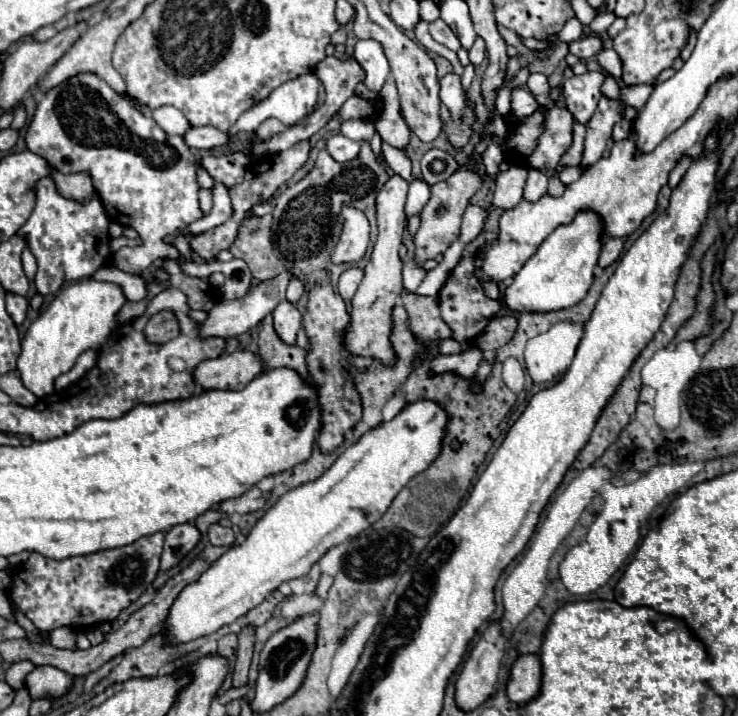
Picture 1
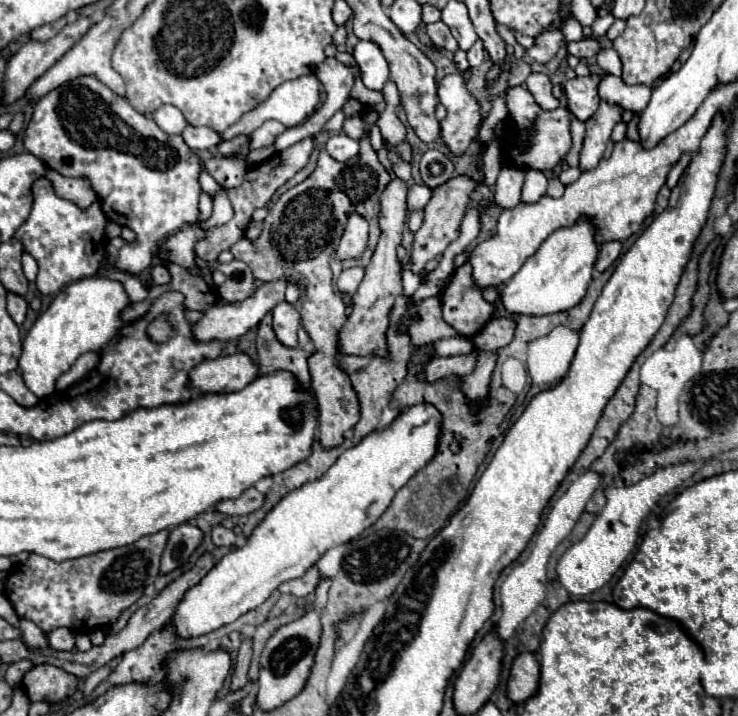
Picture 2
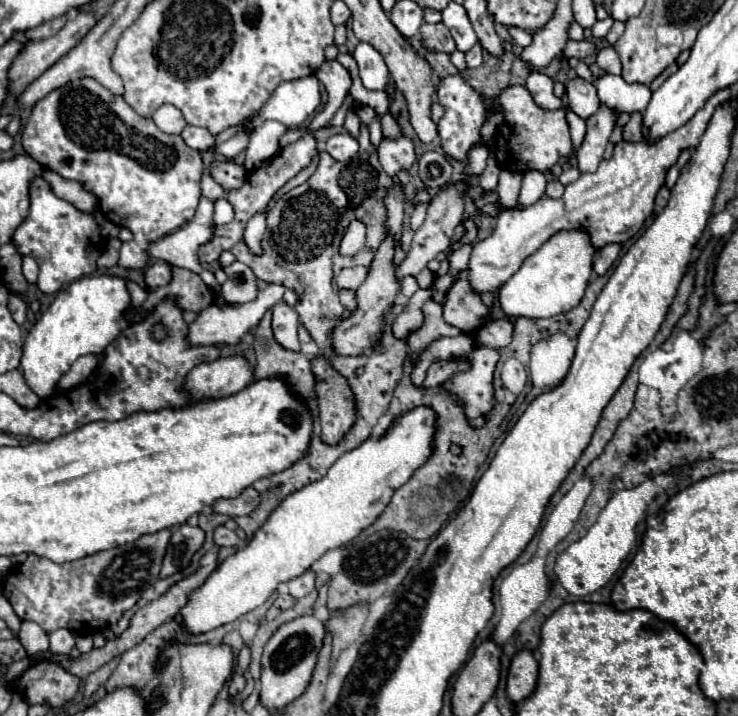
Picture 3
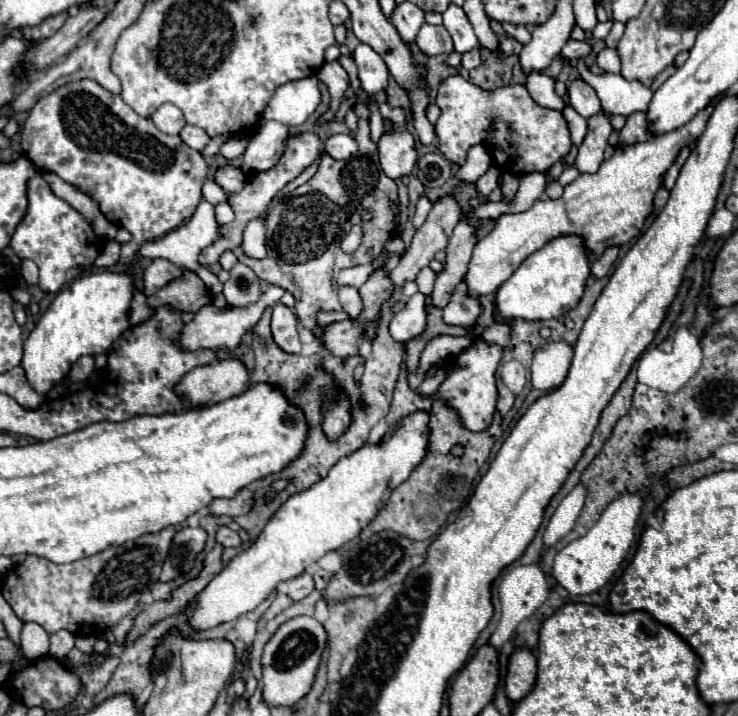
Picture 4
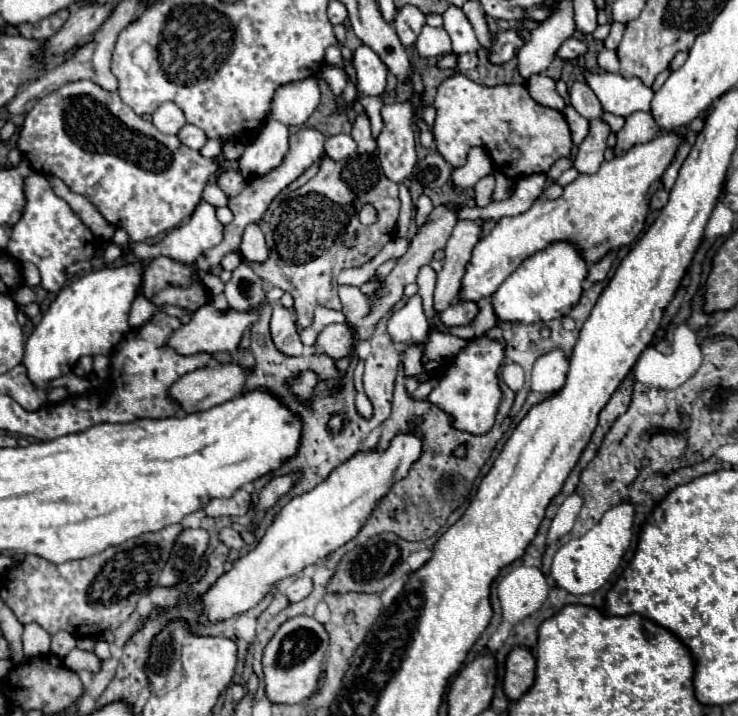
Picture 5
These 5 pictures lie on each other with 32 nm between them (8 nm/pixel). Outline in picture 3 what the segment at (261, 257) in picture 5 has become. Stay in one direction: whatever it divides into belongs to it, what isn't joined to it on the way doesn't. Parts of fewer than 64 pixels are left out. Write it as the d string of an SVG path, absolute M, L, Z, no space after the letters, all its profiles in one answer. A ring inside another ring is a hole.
M256 214L246 230L244 230L244 244L246 248L250 250L250 254L256 254L256 256L262 256L264 250L262 250L262 238L264 238L264 232L266 232L266 216L264 214Z

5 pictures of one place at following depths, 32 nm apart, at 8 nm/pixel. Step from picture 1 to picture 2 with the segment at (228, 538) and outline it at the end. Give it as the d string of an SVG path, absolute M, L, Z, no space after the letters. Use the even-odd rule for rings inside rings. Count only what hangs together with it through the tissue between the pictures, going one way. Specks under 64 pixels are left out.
M214 526L212 528L212 542L214 542L214 546L234 546L236 534L234 530L228 530L224 526Z

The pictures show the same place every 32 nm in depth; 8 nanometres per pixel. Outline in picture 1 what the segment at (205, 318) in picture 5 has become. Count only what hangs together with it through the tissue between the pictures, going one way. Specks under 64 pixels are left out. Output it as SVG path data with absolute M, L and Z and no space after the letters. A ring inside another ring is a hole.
M284 272L284 274L280 274L280 276L272 278L272 280L266 280L266 282L260 282L260 284L256 284L256 286L252 286L252 290L250 290L244 298L240 298L240 300L220 300L218 306L214 306L214 308L208 312L206 320L200 324L198 336L200 336L200 338L212 338L212 336L216 336L216 338L228 340L228 338L236 338L236 336L248 332L248 330L254 328L266 314L270 314L270 312L278 306L278 302L284 300L286 286L288 286L290 278L292 278L292 276L290 276L288 272Z

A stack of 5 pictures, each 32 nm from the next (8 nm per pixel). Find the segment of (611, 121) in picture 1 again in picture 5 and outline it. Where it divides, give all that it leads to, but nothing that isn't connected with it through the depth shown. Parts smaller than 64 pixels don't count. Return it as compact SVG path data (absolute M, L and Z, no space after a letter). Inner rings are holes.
M600 118L590 120L590 132L584 138L584 142L578 146L578 154L574 160L574 168L580 174L598 172L600 164L604 162L604 150L606 150L608 134L610 134L610 128L604 120L600 120Z

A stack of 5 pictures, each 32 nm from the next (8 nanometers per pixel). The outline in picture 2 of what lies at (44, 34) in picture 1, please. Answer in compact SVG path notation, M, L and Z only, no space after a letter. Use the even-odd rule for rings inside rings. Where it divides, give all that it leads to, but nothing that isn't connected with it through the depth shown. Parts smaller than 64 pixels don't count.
M46 24L46 26L40 26L40 28L34 28L32 32L30 32L30 38L32 40L48 40L48 38L52 38L56 32L58 32L58 24Z

